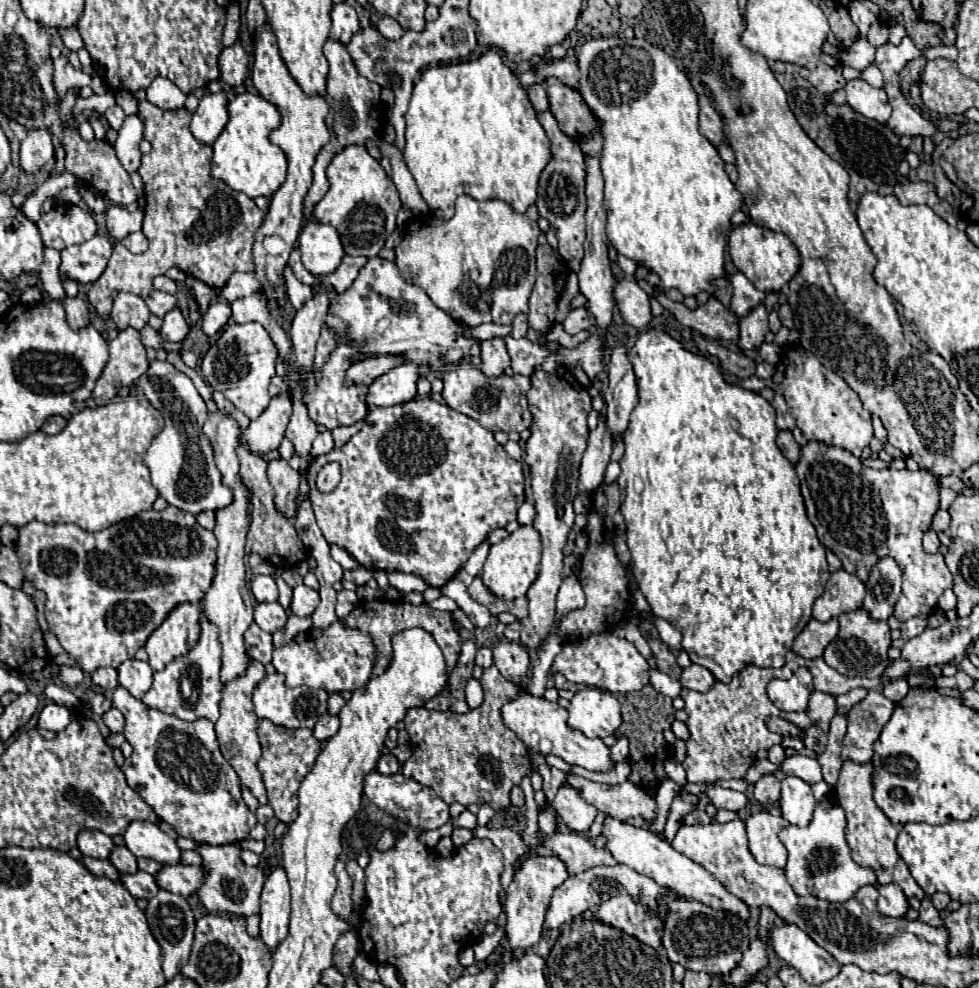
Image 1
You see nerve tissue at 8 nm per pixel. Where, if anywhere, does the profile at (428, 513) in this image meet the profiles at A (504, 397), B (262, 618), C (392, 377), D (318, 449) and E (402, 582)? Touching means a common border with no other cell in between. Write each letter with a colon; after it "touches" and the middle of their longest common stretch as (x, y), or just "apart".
A: touches (469, 417)
B: apart
C: touches (392, 405)
D: touches (324, 453)
E: touches (411, 573)

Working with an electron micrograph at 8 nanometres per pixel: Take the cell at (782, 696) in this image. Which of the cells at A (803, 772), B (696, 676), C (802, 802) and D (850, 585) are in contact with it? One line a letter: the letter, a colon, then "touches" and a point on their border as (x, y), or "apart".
A: apart
B: apart
C: apart
D: apart

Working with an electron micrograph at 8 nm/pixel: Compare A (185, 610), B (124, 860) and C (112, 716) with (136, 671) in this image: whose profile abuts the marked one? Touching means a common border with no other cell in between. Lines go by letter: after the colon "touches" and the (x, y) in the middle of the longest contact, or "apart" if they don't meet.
A: touches (150, 665)
B: apart
C: apart

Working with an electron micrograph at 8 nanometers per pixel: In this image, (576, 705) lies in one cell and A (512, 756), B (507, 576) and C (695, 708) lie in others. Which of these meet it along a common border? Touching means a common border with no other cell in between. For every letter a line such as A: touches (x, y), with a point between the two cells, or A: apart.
A: apart
B: apart
C: apart

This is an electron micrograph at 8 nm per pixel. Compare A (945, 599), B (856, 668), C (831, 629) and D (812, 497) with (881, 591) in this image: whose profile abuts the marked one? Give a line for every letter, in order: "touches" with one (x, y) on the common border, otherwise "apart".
A: apart
B: touches (871, 617)
C: apart
D: touches (901, 576)

